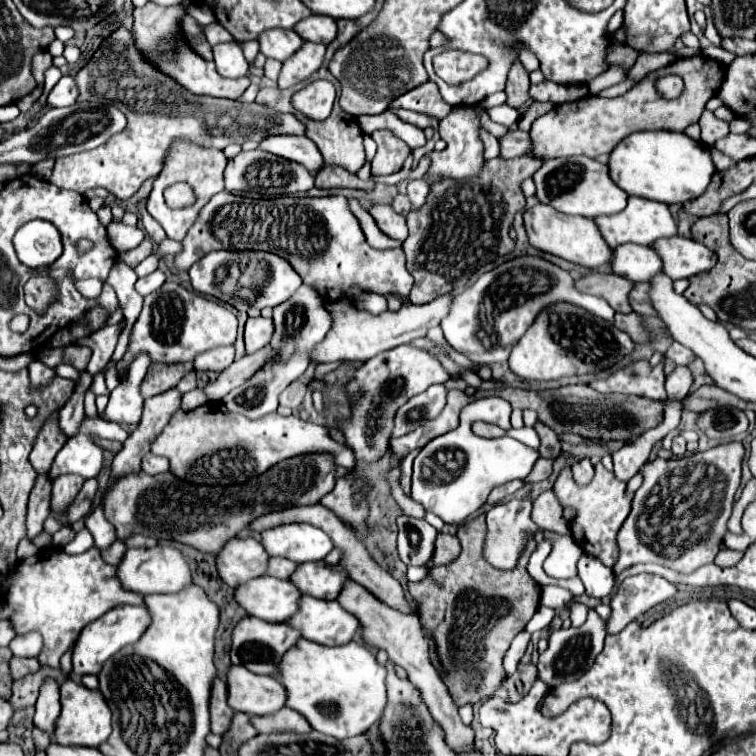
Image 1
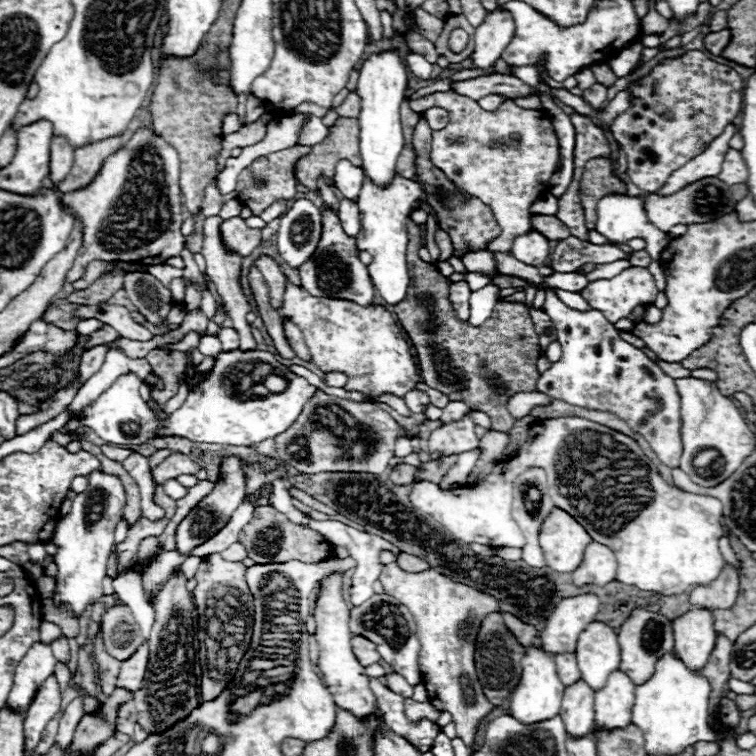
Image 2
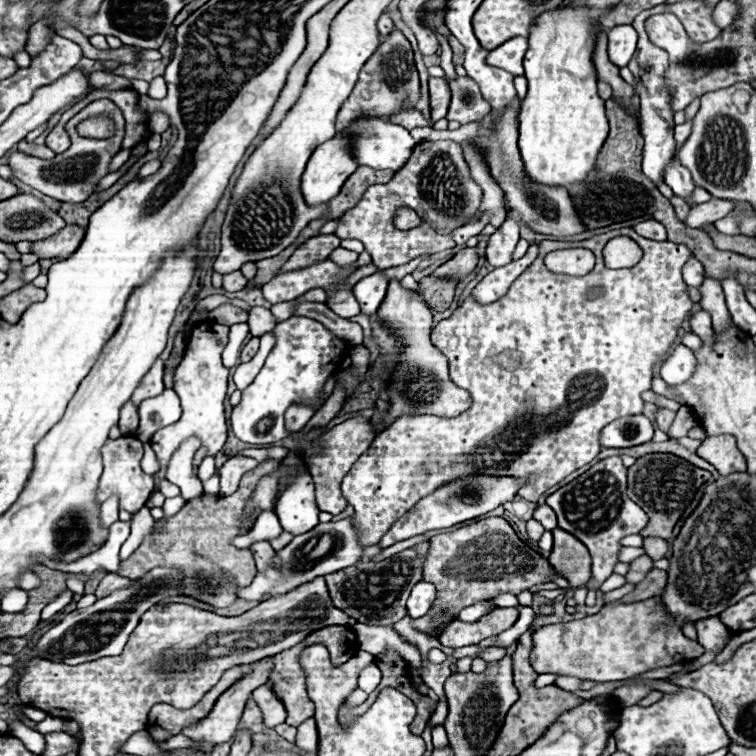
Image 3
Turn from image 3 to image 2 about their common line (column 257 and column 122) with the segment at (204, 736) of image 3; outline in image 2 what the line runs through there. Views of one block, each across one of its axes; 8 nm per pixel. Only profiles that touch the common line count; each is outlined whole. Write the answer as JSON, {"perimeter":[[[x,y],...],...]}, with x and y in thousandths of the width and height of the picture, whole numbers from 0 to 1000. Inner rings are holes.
{"perimeter":[[[188,852],[167,876],[161,876],[161,886],[153,907],[175,918],[183,915],[193,892],[193,881],[196,881],[196,852]]]}

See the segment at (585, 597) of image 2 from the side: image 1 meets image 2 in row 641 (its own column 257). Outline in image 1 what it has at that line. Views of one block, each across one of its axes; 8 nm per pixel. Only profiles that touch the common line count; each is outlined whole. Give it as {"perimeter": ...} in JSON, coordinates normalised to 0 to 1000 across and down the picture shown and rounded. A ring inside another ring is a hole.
{"perimeter":[[[310,712],[310,717],[299,717],[288,733],[291,765],[312,778],[333,765],[349,762],[354,754],[354,738],[354,730],[339,712]]]}

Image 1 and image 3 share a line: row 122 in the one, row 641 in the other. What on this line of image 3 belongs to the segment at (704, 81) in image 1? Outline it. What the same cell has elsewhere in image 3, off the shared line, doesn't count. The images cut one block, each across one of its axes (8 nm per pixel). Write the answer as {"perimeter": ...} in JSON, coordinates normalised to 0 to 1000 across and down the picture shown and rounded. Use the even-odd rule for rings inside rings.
{"perimeter":[[[873,791],[854,796],[807,796],[791,812],[746,825],[725,825],[706,836],[701,878],[712,892],[762,894],[786,902],[831,899],[849,889],[902,878],[931,865],[923,849],[910,847],[897,828],[884,825]],[[913,854],[913,870],[910,870]]]}

